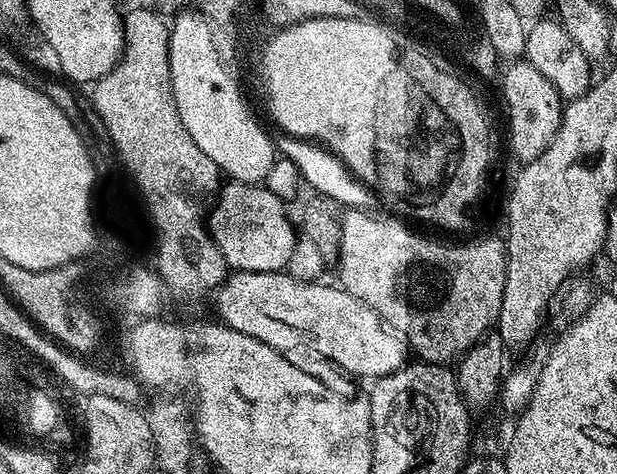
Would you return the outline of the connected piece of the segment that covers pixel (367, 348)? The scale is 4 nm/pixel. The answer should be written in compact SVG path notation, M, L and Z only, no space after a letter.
M234 271L227 274L226 280L213 296L214 307L218 310L217 318L227 327L236 329L248 337L256 337L256 341L264 341L264 345L283 353L294 353L290 351L296 350L297 347L311 347L316 354L331 359L348 374L359 375L362 379L370 379L369 381L380 380L406 366L406 338L399 335L393 327L387 327L376 312L368 309L364 301L352 297L352 293L343 291L341 286L329 287L322 282L296 281L282 271Z

